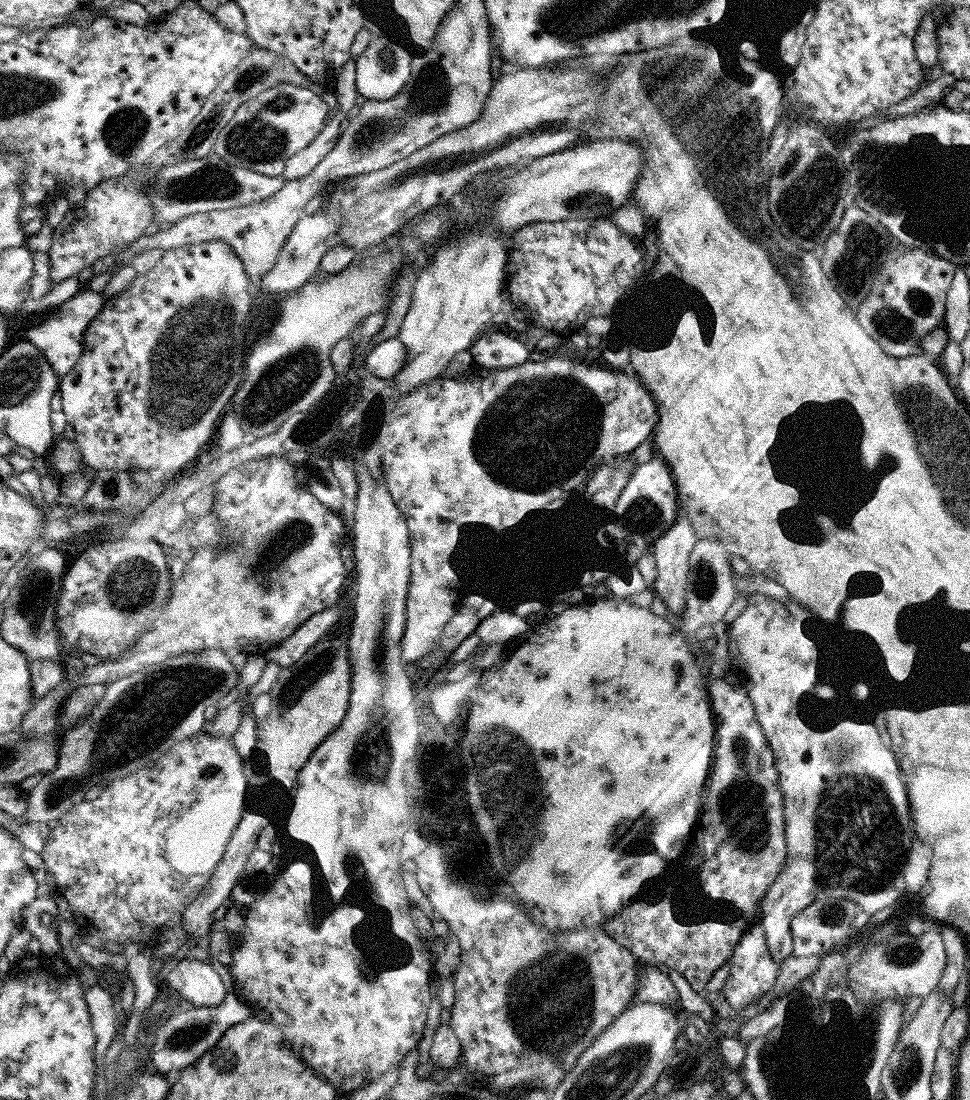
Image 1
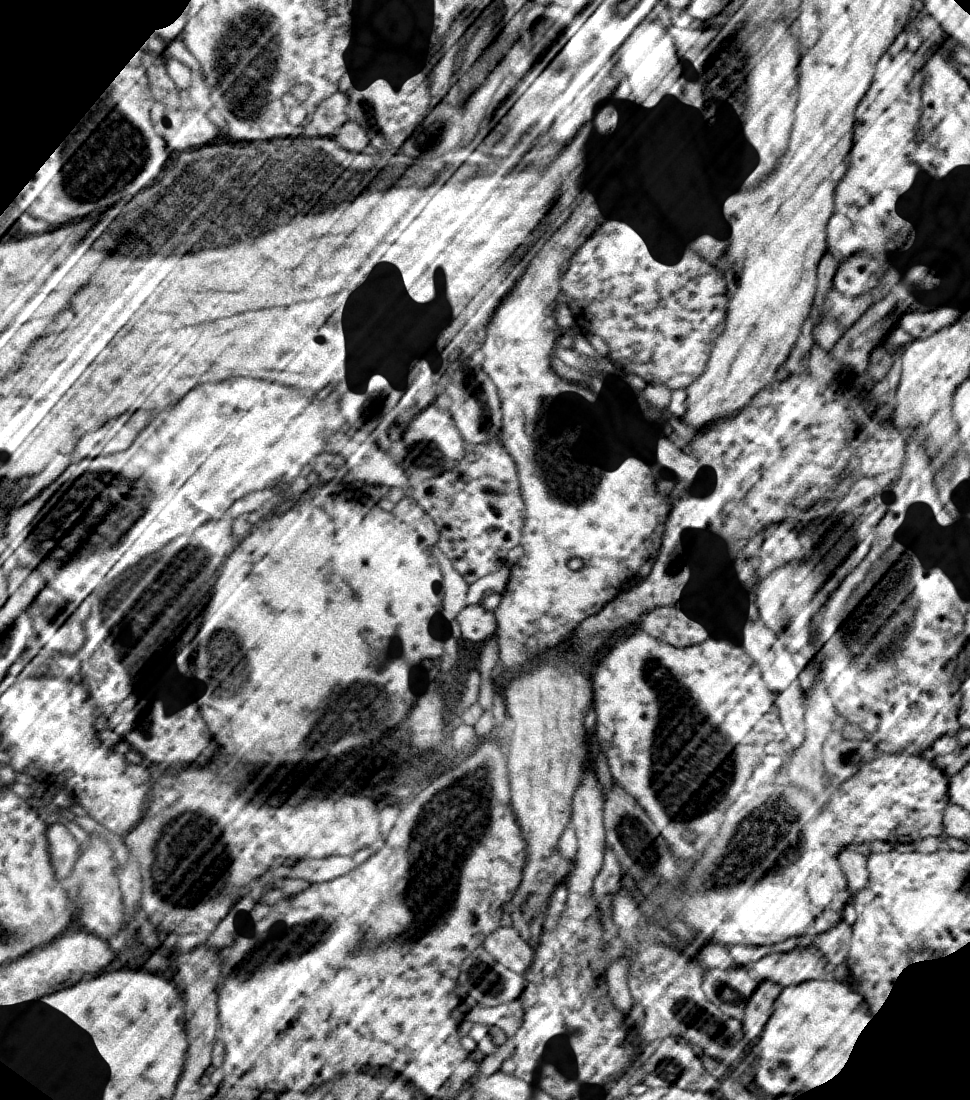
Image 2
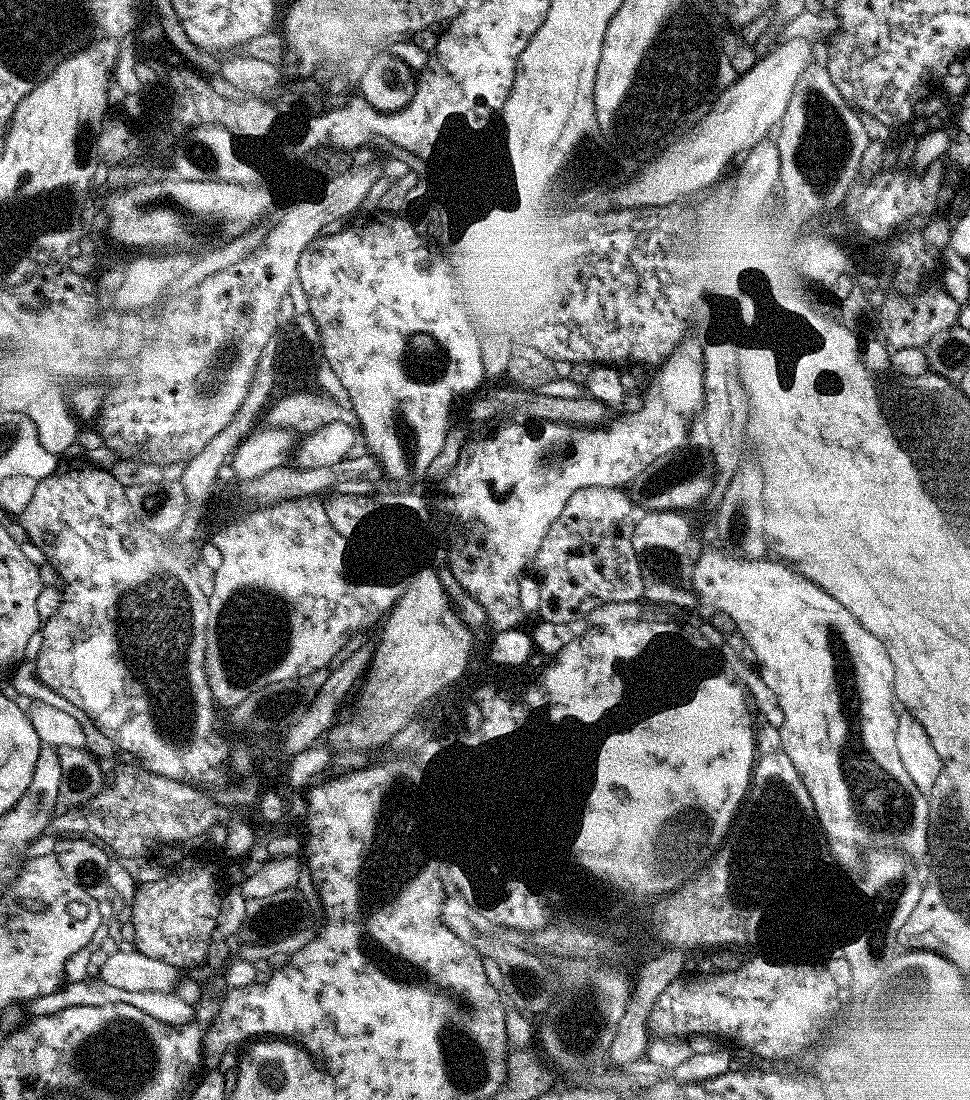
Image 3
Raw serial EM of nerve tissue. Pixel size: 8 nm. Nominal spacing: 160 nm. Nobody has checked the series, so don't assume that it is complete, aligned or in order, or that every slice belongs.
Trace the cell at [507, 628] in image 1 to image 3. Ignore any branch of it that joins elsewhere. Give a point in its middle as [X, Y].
[514, 646]

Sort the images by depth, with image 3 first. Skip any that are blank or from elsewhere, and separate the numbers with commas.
3, 2, 1

